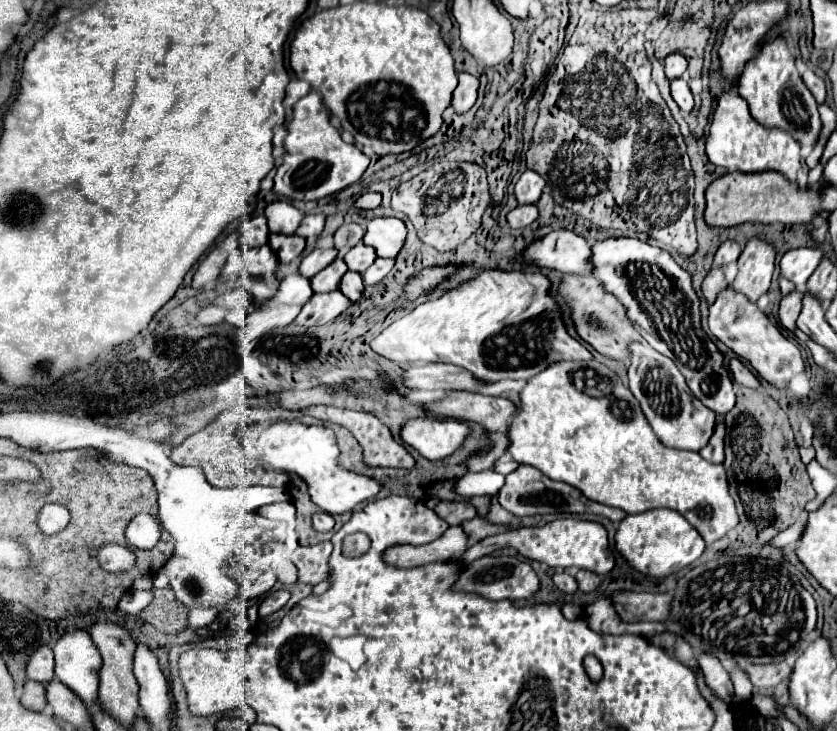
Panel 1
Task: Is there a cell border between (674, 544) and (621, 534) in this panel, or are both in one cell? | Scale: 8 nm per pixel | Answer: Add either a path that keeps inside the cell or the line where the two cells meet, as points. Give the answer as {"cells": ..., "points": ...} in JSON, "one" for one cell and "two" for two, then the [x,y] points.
{"cells":"one","points":[[656,551],[642,561],[631,555]]}

